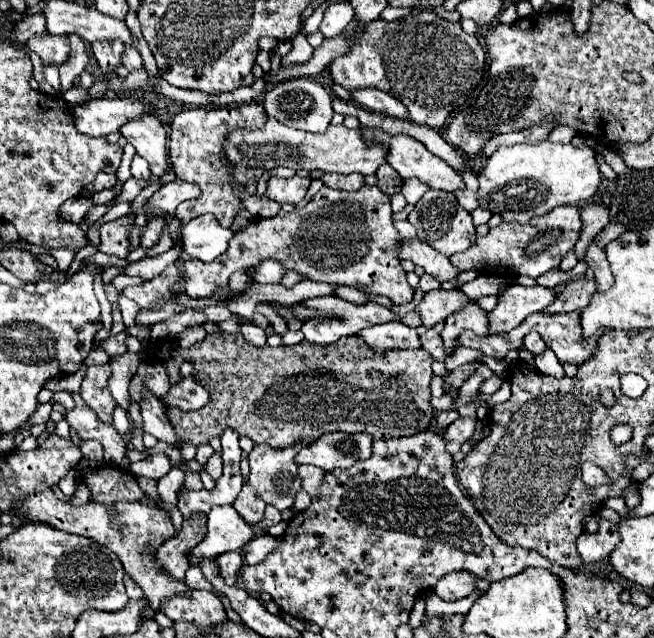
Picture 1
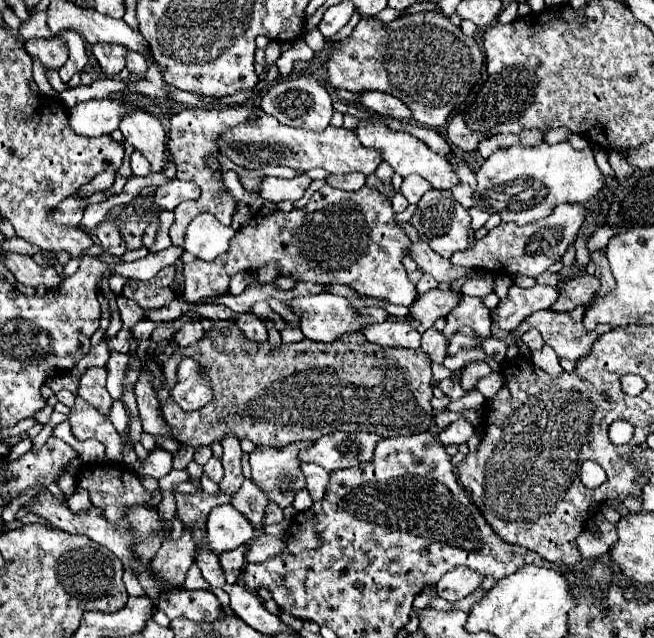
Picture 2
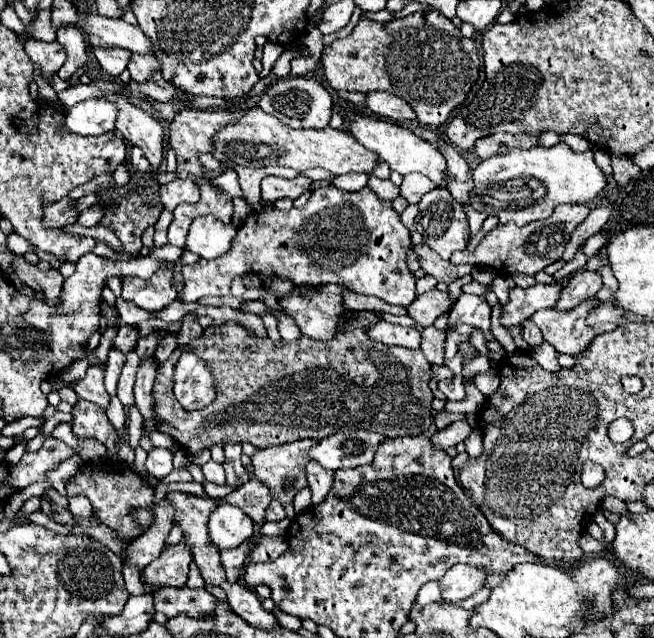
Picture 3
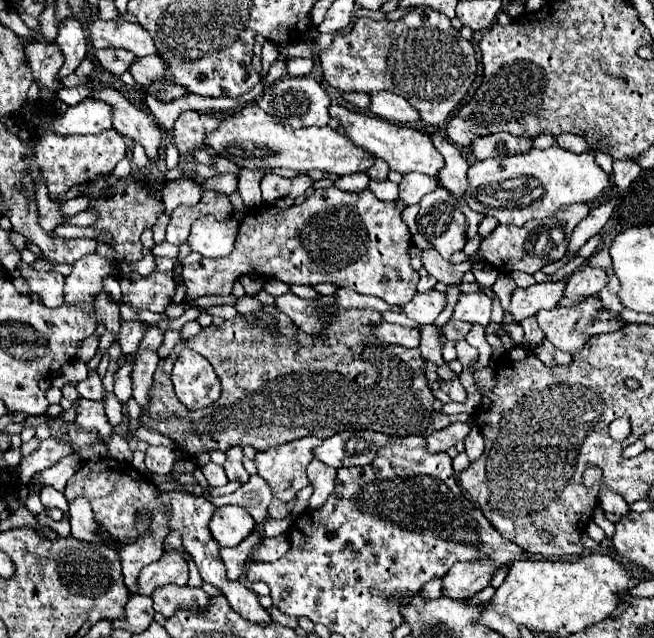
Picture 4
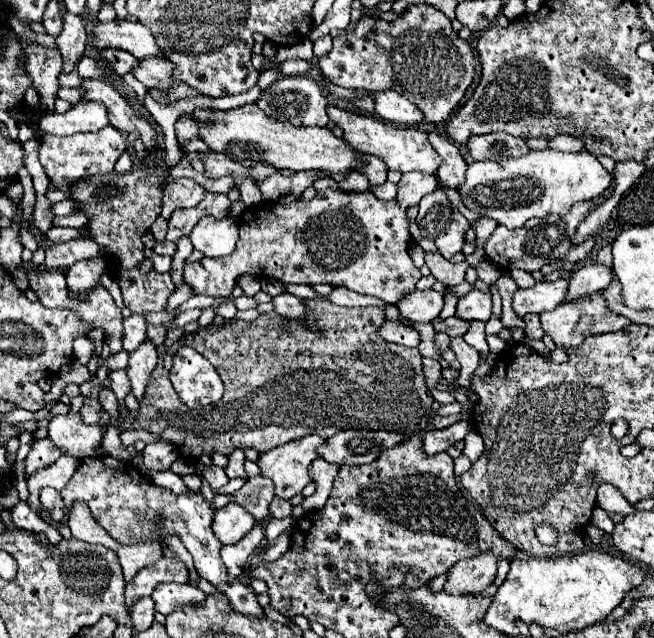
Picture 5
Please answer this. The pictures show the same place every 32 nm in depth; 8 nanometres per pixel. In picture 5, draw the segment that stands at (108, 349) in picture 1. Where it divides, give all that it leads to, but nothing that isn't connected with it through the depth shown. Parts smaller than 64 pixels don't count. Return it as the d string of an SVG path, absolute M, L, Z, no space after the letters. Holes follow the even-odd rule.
M134 314L124 320L124 350L130 354L134 352L146 338L146 320L140 314Z

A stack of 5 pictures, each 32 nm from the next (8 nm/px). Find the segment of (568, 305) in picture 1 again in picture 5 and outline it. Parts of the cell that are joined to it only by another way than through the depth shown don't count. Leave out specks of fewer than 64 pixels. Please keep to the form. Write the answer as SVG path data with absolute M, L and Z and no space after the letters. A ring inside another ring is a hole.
M586 262L580 266L580 270L574 270L568 284L568 294L564 302L574 302L584 298L586 294L594 294L604 290L612 280L612 270L602 264Z

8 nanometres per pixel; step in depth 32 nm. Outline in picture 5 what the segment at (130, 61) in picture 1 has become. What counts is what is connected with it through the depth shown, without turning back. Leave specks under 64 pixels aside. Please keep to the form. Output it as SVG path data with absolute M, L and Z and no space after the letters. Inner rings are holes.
M150 56L138 62L138 66L132 70L136 80L140 80L146 88L158 88L168 90L170 86L178 86L176 80L172 80L172 64L168 60Z

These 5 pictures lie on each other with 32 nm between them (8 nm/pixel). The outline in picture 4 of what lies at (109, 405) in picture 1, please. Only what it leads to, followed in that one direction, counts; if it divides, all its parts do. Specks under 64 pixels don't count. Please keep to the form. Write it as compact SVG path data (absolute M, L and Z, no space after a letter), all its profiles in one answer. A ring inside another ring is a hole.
M88 370L88 378L82 380L82 382L78 382L76 384L76 390L78 390L80 398L88 398L88 400L94 400L94 402L104 404L106 390L102 386L102 378L100 378L98 370Z

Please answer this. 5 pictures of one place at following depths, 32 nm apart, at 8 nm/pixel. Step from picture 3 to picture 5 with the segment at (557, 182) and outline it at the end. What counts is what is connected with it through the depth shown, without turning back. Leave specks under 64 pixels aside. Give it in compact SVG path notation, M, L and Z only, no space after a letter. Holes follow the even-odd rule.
M530 150L520 158L506 158L500 162L474 162L466 170L464 188L460 196L464 204L486 216L494 218L506 228L520 228L528 218L546 218L548 214L568 212L580 200L598 198L612 178L590 152L560 152L560 150Z

